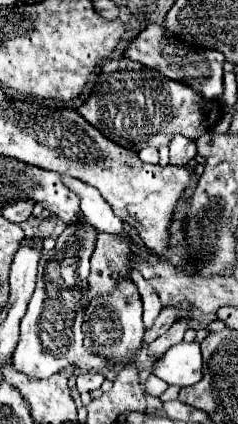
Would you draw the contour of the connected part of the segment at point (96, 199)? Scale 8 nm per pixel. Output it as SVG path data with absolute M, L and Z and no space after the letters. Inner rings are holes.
M59 175L63 185L67 189L73 189L75 195L81 199L81 213L83 217L87 217L87 221L105 233L115 233L115 235L127 235L123 229L123 221L113 213L111 205L101 197L101 193L77 179L73 179L71 175Z

